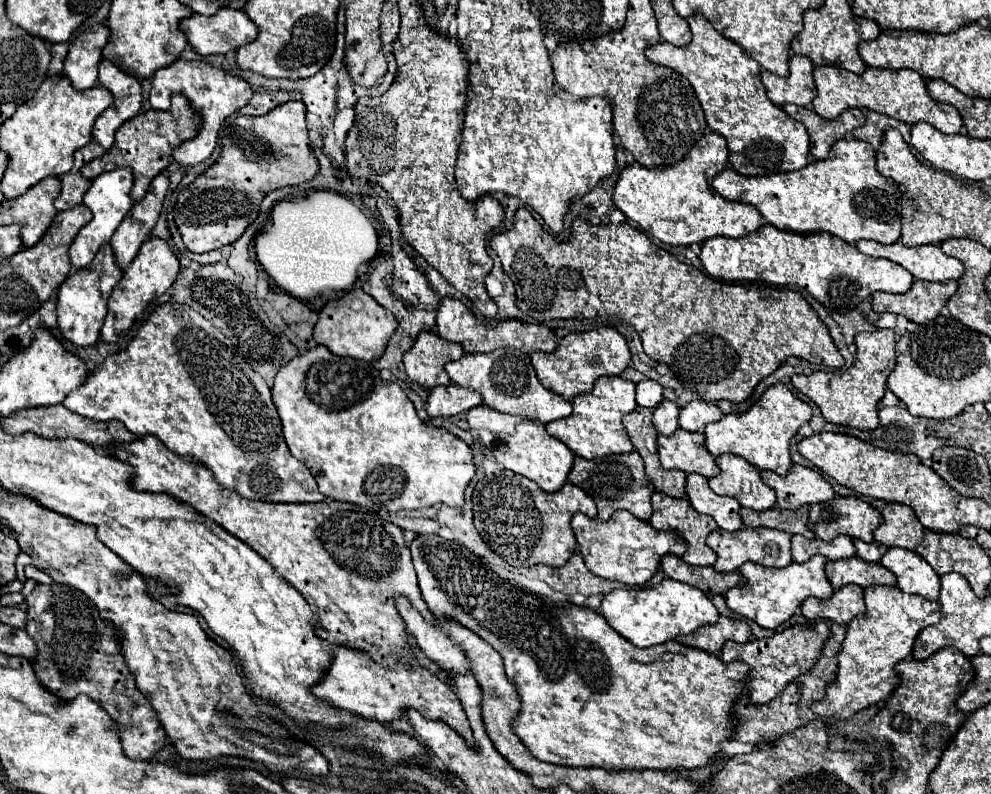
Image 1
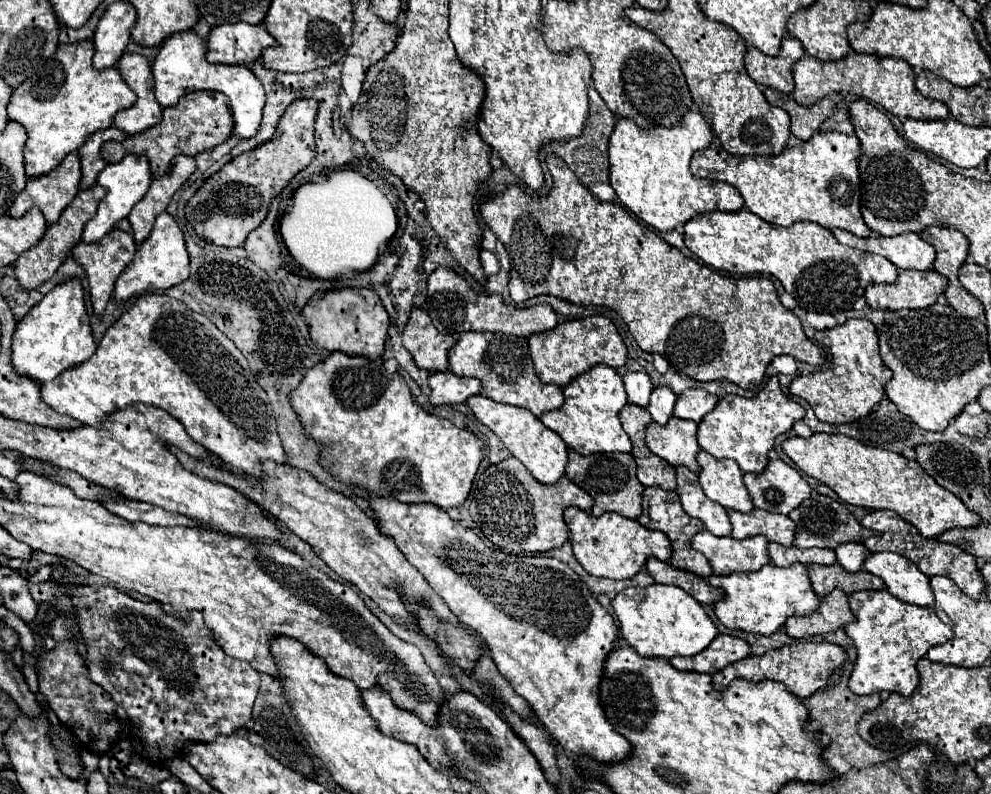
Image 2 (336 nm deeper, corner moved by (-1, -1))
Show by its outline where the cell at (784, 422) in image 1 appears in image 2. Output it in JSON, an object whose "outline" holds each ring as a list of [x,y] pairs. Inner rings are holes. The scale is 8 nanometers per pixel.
{"outline":[[[770,377],[766,387],[756,397],[746,399],[740,395],[726,395],[720,399],[716,407],[698,423],[698,445],[716,459],[734,459],[744,473],[760,473],[768,463],[768,451],[774,447],[774,439],[790,431],[792,425],[800,419],[804,419],[804,407],[782,393],[778,377]]]}

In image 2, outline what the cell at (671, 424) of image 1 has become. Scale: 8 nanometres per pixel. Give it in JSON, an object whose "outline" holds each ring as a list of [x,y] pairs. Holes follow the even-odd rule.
{"outline":[[[660,385],[652,391],[650,395],[650,405],[648,405],[648,411],[652,415],[652,419],[660,425],[666,425],[668,419],[672,417],[672,409],[674,409],[674,403],[676,403],[676,393],[666,387],[666,385]]]}

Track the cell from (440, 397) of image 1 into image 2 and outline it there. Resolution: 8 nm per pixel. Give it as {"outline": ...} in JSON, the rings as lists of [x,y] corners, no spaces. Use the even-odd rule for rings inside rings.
{"outline":[[[436,371],[428,377],[432,405],[458,405],[482,391],[476,377],[458,377],[452,371]]]}

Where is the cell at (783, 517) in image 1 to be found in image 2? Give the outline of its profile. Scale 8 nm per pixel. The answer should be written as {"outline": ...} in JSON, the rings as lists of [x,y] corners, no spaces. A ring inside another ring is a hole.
{"outline":[[[752,509],[750,513],[728,511],[732,523],[732,537],[746,539],[754,535],[764,535],[768,541],[790,547],[794,543],[794,521],[788,515],[770,513],[764,509]]]}

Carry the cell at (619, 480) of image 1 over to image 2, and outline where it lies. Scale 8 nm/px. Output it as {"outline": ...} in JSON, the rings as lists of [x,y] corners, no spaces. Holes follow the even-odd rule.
{"outline":[[[568,451],[568,465],[566,465],[566,477],[580,485],[584,491],[588,491],[594,497],[592,515],[600,517],[606,511],[620,513],[622,517],[636,519],[642,513],[642,491],[644,485],[636,477],[636,463],[630,453],[596,453],[596,455],[580,455],[576,451]]]}

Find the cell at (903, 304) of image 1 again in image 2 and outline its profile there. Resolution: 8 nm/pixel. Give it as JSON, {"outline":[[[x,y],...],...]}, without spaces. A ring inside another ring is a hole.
{"outline":[[[934,269],[900,271],[894,283],[866,287],[866,301],[872,309],[922,309],[936,303],[948,281]]]}

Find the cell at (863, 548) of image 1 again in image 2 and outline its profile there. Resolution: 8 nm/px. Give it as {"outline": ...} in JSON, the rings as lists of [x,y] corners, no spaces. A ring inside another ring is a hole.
{"outline":[[[846,543],[846,545],[838,545],[834,549],[836,553],[836,563],[842,565],[846,571],[854,573],[854,571],[860,571],[866,557],[870,555],[870,551],[862,545],[862,543]]]}

